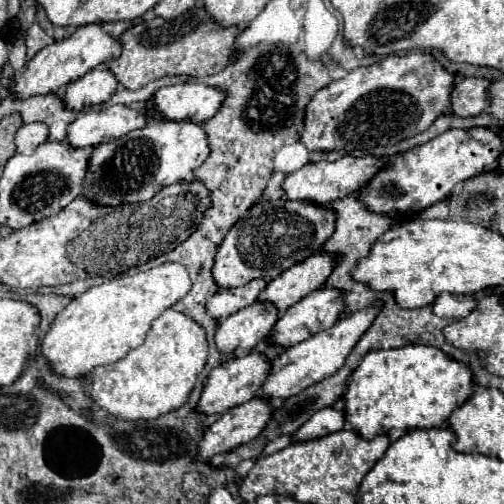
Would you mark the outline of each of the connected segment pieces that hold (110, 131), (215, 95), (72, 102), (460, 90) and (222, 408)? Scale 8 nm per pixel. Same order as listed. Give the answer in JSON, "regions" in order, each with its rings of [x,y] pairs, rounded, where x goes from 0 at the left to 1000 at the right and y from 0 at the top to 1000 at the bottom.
{"regions":[[[[220,208],[212,216],[165,224],[137,248],[133,276],[145,292],[188,292],[196,284],[216,284],[276,252],[288,252],[296,216],[304,216],[304,208],[284,216],[264,216],[256,208]]],[[[355,165],[339,173],[323,173],[308,185],[304,204],[308,220],[304,236],[351,236],[351,240],[383,240],[407,244],[419,236],[446,196],[446,181],[435,173],[403,169],[403,165]]],[[[204,129],[204,137],[200,133],[181,137],[161,157],[137,165],[129,177],[125,200],[129,200],[133,216],[165,220],[173,212],[216,200],[220,188],[228,185],[232,169],[236,169],[236,161],[228,157],[228,149],[216,141],[212,129]]],[[[958,153],[911,157],[895,185],[899,224],[911,232],[938,232],[958,224],[970,212],[966,177],[970,177],[970,157]]],[[[490,700],[486,708],[458,708],[450,716],[442,716],[435,728],[427,728],[415,740],[415,760],[407,764],[403,780],[399,780],[399,796],[395,796],[395,815],[399,819],[415,819],[415,823],[442,823],[446,815],[490,800],[494,792],[502,792],[506,784],[518,780],[518,768],[530,752],[538,736],[538,720],[522,700]]]]}

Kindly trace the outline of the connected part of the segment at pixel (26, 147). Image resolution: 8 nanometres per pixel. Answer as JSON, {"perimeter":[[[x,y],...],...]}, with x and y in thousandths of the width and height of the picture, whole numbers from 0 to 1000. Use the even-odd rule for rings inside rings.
{"perimeter":[[[50,244],[50,248],[42,248],[34,268],[30,268],[34,300],[38,304],[69,300],[73,288],[93,280],[93,268],[97,268],[97,256],[93,256],[89,244]]]}

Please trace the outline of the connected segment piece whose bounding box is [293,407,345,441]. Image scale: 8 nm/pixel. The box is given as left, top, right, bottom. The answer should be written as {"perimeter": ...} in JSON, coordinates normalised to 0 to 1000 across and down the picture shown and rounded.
{"perimeter":[[[645,808],[629,815],[585,863],[581,875],[617,875],[665,855],[677,855],[685,843],[685,819],[661,808]]]}

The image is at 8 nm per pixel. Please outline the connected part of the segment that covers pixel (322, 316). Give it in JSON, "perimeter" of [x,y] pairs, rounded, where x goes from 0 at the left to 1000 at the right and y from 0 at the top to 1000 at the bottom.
{"perimeter":[[[637,569],[601,589],[554,629],[538,677],[558,688],[581,688],[625,661],[661,649],[681,617],[681,581],[673,573]]]}

